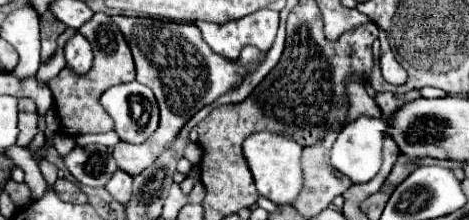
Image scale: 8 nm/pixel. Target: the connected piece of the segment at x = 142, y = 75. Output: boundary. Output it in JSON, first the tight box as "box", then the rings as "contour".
{"box":[113,17,261,177],"contour":[[[113,17],[113,23],[123,33],[137,67],[137,81],[145,83],[157,97],[161,109],[161,123],[159,129],[143,143],[117,143],[113,149],[113,159],[117,167],[131,177],[151,167],[161,151],[177,139],[181,127],[205,105],[211,105],[217,97],[231,91],[233,85],[239,85],[247,77],[247,65],[257,61],[261,51],[257,47],[245,47],[241,51],[239,61],[231,63],[221,55],[213,53],[211,47],[201,39],[201,31],[193,23],[171,23],[159,19],[145,19],[145,17]]]}

